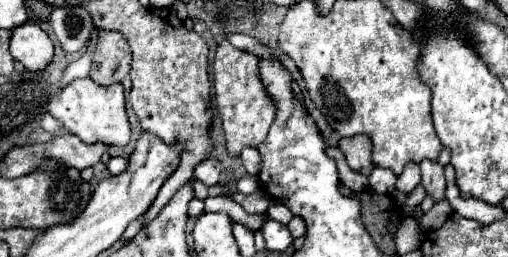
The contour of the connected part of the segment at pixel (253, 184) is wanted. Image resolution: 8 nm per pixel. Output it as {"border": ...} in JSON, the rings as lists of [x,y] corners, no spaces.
{"border":[[[246,174],[237,181],[237,190],[245,195],[250,195],[260,188],[257,176]]]}

